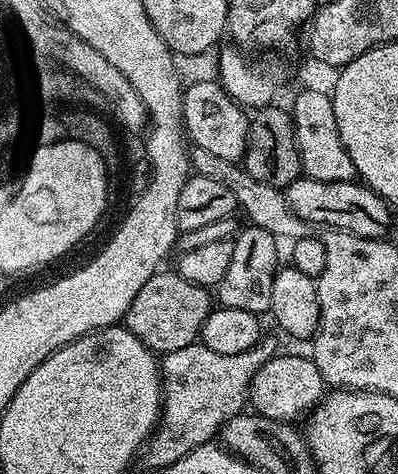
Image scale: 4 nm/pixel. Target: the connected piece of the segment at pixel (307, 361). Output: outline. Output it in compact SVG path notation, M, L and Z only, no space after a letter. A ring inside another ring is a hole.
M274 354L254 374L250 393L250 408L257 416L265 416L271 420L296 422L307 417L312 409L324 399L326 385L322 374L318 374L318 366L311 355L280 356Z

